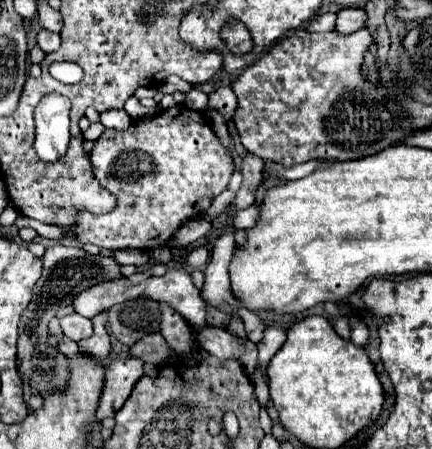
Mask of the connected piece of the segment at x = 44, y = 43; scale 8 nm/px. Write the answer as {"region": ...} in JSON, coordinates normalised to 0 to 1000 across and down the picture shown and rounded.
{"region":[[[95,67],[90,80],[86,80],[86,98],[95,102],[95,111],[100,111],[104,120],[113,120],[113,116],[127,116],[127,111],[141,102],[141,85],[137,85],[137,76],[127,76],[127,71]]]}

